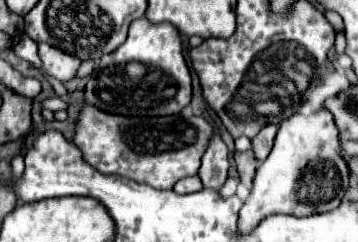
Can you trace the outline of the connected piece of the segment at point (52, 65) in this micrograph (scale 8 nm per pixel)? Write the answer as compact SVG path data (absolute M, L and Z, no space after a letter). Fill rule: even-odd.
M44 42L38 44L38 56L42 60L42 72L60 82L72 80L80 66L78 58L72 58L70 54L64 54L62 50L56 50Z

